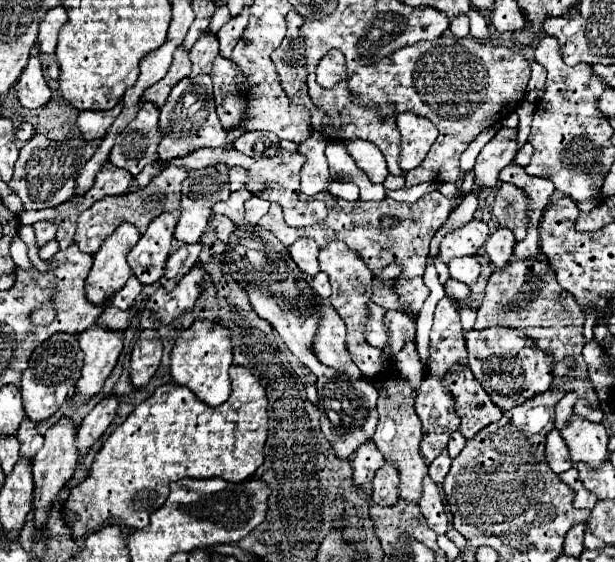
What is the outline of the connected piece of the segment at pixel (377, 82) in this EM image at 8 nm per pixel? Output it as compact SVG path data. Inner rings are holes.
M445 33L435 41L419 41L397 49L375 67L357 69L357 73L349 77L349 87L359 95L361 103L381 107L383 115L389 115L395 103L399 113L413 111L433 121L439 129L439 137L421 165L405 173L405 187L413 187L423 181L455 183L461 175L461 153L481 131L501 123L519 107L527 95L529 73L529 61L509 47L479 43L473 37L457 39Z

